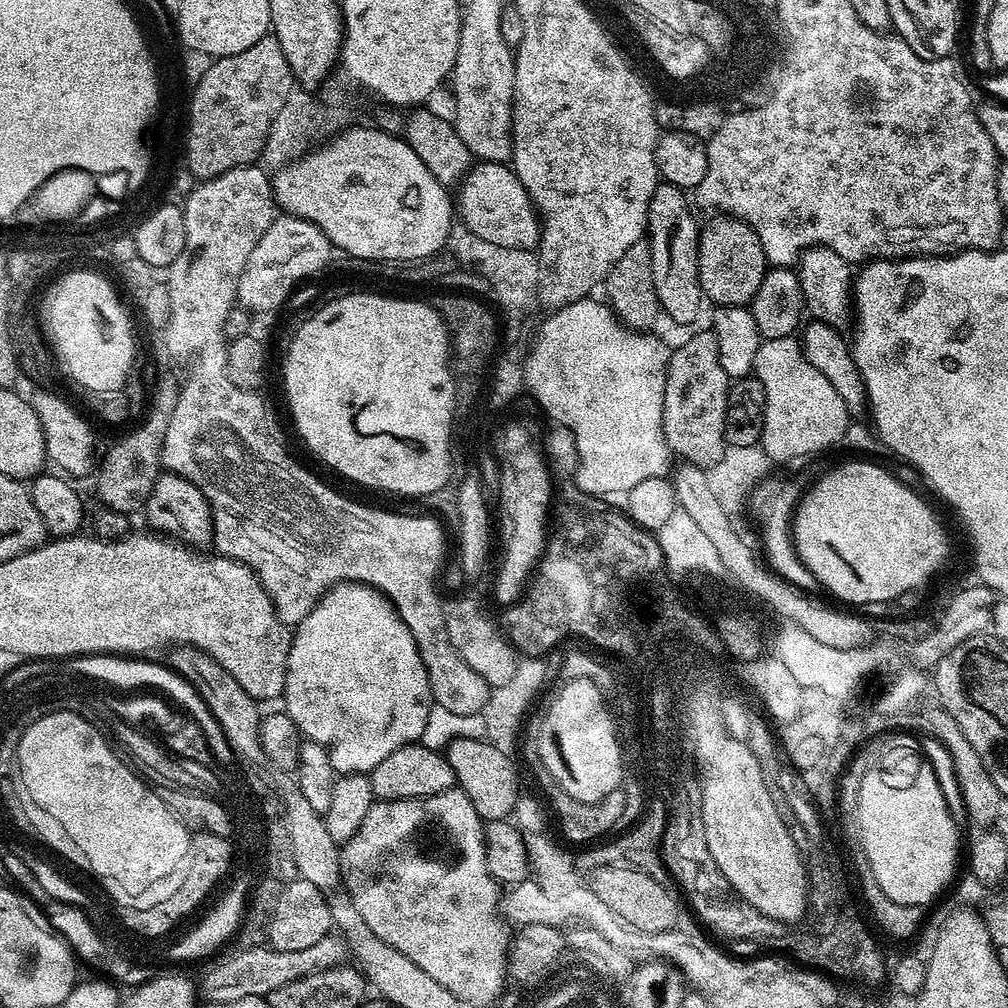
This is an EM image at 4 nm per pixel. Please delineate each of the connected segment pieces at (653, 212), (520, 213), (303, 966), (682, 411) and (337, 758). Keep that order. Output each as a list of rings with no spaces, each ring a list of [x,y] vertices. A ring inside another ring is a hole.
[[[663,182],[657,183],[654,194],[650,198],[650,210],[648,211],[648,230],[646,233],[646,239],[648,245],[650,246],[650,266],[652,267],[652,277],[654,278],[654,290],[658,294],[658,302],[660,303],[661,313],[666,317],[669,316],[676,324],[692,324],[696,320],[696,315],[700,312],[700,302],[702,303],[702,293],[699,286],[699,238],[701,229],[698,227],[698,222],[692,217],[693,205],[690,203],[688,205],[688,200],[686,197],[685,189],[674,186],[673,184],[666,184]]]
[[[494,160],[473,163],[460,181],[458,191],[455,193],[454,204],[458,209],[459,223],[465,224],[478,238],[486,238],[486,242],[494,242],[494,246],[506,246],[507,248],[535,249],[540,242],[540,217],[536,214],[536,207],[532,199],[526,194],[520,179],[512,171],[507,163]]]
[[[331,932],[320,938],[314,946],[308,946],[304,950],[276,951],[265,944],[231,953],[230,956],[230,962],[216,963],[198,982],[201,997],[205,997],[210,1004],[238,1001],[239,998],[246,997],[267,997],[289,981],[345,963],[348,951],[347,940],[339,933]]]
[[[711,330],[696,332],[685,344],[671,349],[666,370],[666,394],[662,406],[662,426],[668,447],[683,461],[708,469],[718,463],[725,455],[726,441],[726,398],[730,381],[726,370],[722,370],[722,362],[718,362],[718,338]]]
[[[345,582],[334,585],[314,606],[314,610],[310,610],[310,614],[306,614],[306,618],[302,618],[302,622],[295,625],[292,632],[290,654],[288,655],[288,669],[286,670],[282,703],[284,703],[282,704],[283,711],[287,712],[288,717],[298,726],[301,737],[305,740],[318,742],[318,746],[322,746],[326,750],[326,754],[330,754],[330,766],[334,766],[336,773],[363,772],[370,774],[374,770],[374,766],[378,766],[378,762],[383,762],[389,754],[394,754],[394,750],[419,741],[434,701],[430,690],[430,678],[426,674],[422,654],[418,652],[418,646],[414,642],[414,634],[410,634],[406,622],[402,622],[402,618],[392,605],[392,601],[369,583]]]

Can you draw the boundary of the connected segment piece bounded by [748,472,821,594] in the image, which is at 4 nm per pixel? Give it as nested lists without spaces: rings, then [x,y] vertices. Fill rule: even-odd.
[[[774,472],[762,477],[752,489],[748,497],[748,508],[752,510],[755,522],[760,526],[758,538],[764,548],[764,560],[776,575],[798,586],[804,592],[816,594],[821,591],[821,586],[810,574],[810,570],[801,562],[792,540],[792,518],[804,493],[804,486],[794,478],[788,478]]]

